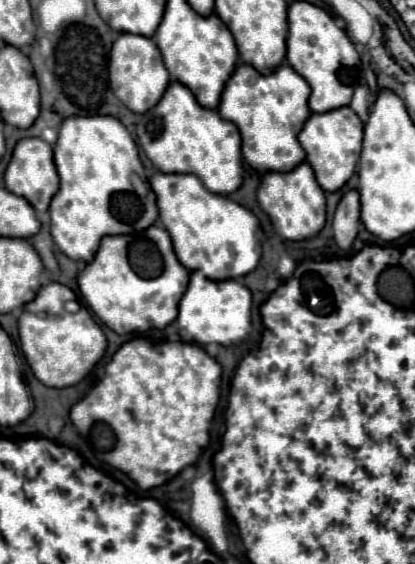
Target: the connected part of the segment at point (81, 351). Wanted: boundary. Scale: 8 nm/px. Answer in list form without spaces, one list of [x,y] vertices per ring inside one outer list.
[[[51,282],[39,290],[37,298],[23,308],[19,318],[23,354],[37,380],[41,380],[45,386],[67,388],[79,384],[85,376],[91,374],[107,350],[107,338],[87,308],[81,308],[77,314],[71,314],[63,308],[67,300],[75,298],[77,296],[71,288],[59,282]]]

